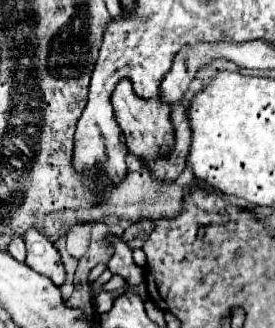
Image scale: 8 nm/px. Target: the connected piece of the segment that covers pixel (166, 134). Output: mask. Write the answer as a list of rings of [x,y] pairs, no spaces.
[[[121,80],[111,96],[113,108],[115,108],[115,118],[123,130],[125,136],[125,144],[129,148],[131,154],[135,154],[143,164],[151,164],[151,158],[155,158],[155,154],[167,154],[167,150],[171,150],[171,142],[173,142],[173,124],[171,124],[171,108],[167,104],[163,104],[159,98],[155,100],[143,100],[139,98],[129,80]]]

